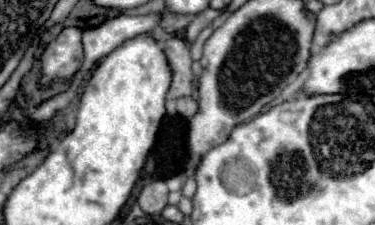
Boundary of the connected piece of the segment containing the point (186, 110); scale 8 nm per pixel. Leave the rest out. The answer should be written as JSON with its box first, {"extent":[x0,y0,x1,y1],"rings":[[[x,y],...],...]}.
{"extent":[176,98,198,118],"rings":[[[178,98],[176,100],[176,112],[182,116],[182,118],[192,118],[194,112],[198,110],[198,102],[194,98]]]}

